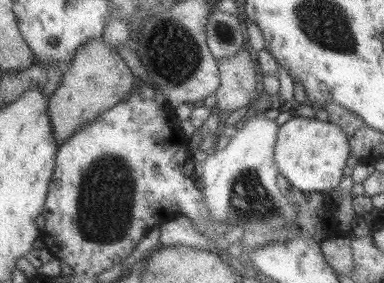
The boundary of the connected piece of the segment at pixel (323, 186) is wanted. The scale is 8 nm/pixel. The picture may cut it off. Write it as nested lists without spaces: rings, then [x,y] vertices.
[[[290,117],[279,126],[277,138],[273,159],[280,179],[288,181],[300,192],[326,193],[338,186],[350,155],[349,142],[339,126],[314,118]]]

